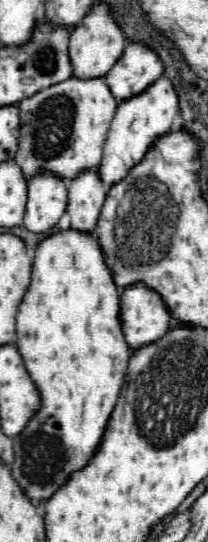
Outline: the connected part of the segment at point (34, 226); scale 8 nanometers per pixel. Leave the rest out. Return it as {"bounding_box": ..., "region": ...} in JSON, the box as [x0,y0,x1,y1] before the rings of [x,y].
{"bounding_box":[24,174,68,235],"region":[[[40,174],[27,186],[27,206],[24,229],[32,235],[50,233],[66,213],[68,205],[67,185],[50,174]]]}

